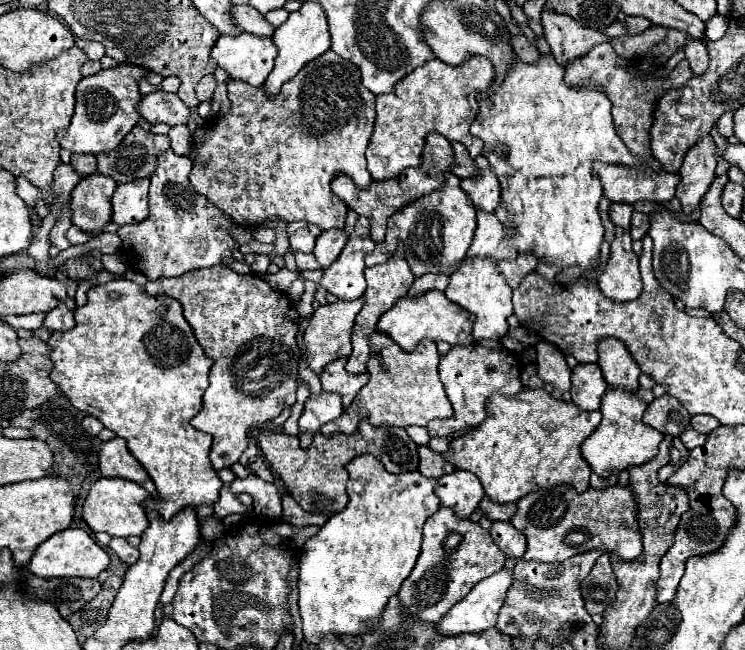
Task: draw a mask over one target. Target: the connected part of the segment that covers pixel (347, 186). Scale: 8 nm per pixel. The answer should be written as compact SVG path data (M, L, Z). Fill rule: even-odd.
M431 132L427 136L427 144L425 144L425 150L423 150L423 164L419 168L407 168L401 176L391 178L391 180L371 182L371 186L367 190L359 190L347 176L337 176L331 182L331 188L333 188L333 194L339 196L343 202L347 202L347 206L351 210L355 210L359 216L369 218L369 222L371 222L371 238L375 242L383 242L385 240L385 230L387 230L387 220L395 212L403 210L413 200L419 200L423 196L429 196L435 190L443 188L445 174L451 172L451 164L455 164L453 156L455 156L455 152L453 152L451 142L445 136L441 136L437 132Z

